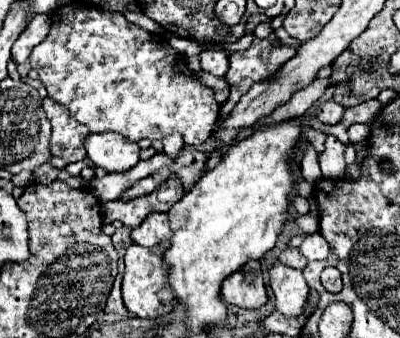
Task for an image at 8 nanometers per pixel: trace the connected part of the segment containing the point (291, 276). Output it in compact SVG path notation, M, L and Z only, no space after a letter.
M275 263L269 269L269 285L275 293L277 311L281 311L285 317L297 317L303 311L309 285L301 271Z

